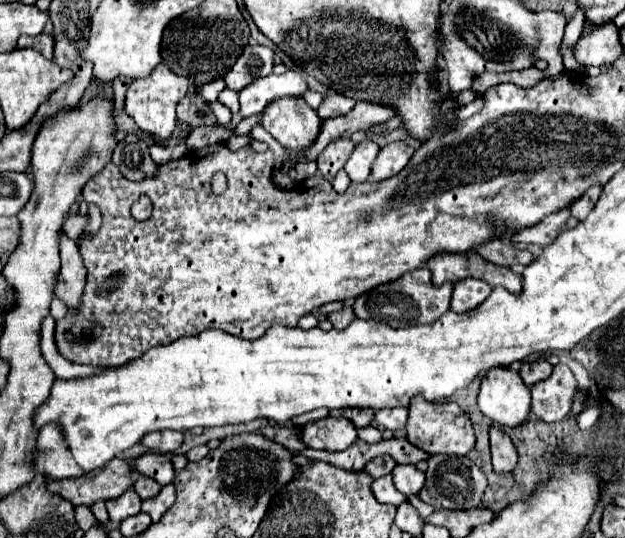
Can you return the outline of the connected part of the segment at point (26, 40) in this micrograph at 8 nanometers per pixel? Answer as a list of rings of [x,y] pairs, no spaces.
[[[41,33],[39,37],[19,37],[19,47],[21,49],[37,49],[41,51],[47,59],[53,59],[53,37],[47,33]]]

